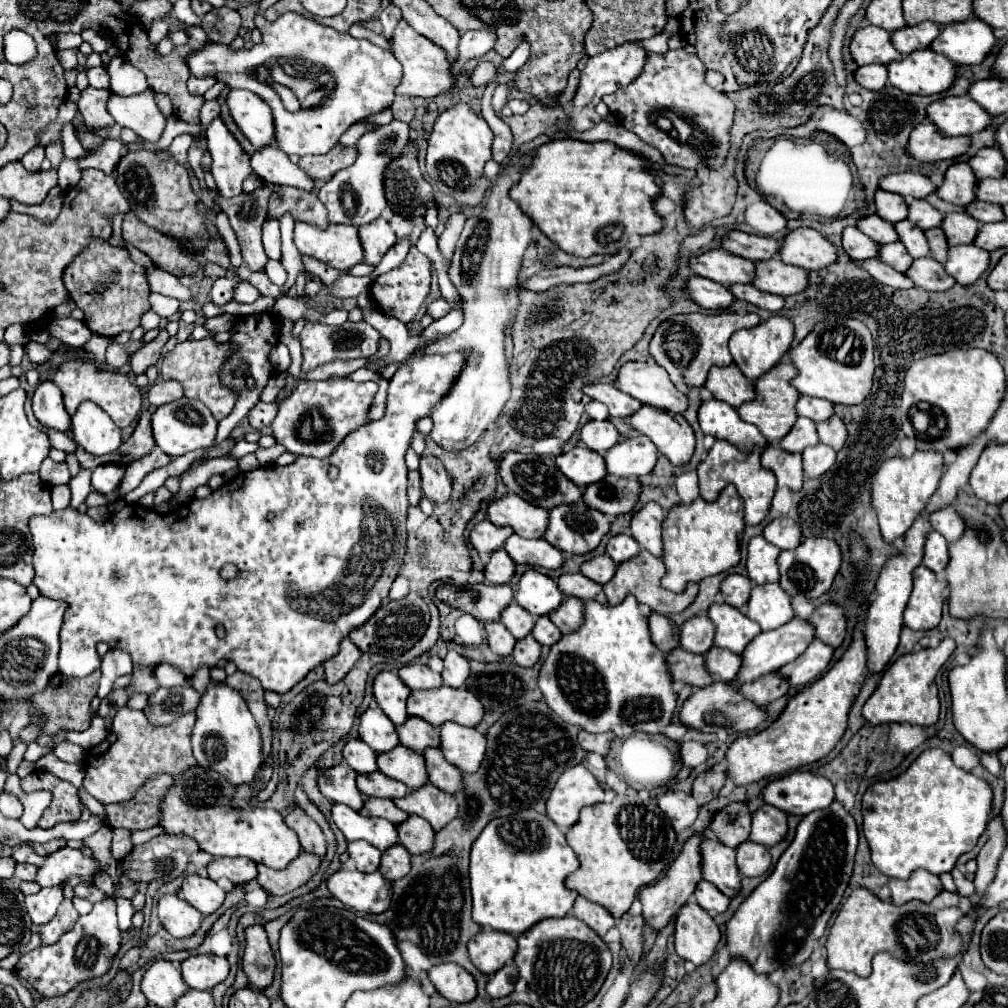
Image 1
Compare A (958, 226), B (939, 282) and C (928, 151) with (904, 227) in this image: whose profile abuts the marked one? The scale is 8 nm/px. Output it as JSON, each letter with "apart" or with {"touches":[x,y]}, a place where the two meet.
{"A":"apart","B":{"touches":[921,257]},"C":"apart"}

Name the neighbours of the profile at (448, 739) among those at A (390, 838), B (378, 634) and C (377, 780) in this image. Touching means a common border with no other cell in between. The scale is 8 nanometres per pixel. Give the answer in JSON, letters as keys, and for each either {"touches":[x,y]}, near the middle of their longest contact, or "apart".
{"A":"apart","B":"apart","C":"apart"}

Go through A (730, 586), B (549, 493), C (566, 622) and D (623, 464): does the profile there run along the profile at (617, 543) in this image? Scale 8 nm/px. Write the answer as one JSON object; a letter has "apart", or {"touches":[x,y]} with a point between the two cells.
{"A":"apart","B":"apart","C":"apart","D":"apart"}

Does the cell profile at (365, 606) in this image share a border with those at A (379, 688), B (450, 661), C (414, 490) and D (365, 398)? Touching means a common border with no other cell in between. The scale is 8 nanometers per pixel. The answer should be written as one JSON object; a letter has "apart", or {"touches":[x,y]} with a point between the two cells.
{"A":"apart","B":"apart","C":{"touches":[407,488]},"D":{"touches":[335,447]}}

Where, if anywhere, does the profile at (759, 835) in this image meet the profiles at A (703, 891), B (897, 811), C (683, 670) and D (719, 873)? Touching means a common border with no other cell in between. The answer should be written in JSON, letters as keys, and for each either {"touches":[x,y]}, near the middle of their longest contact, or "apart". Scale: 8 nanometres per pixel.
{"A":"apart","B":"apart","C":"apart","D":"apart"}

